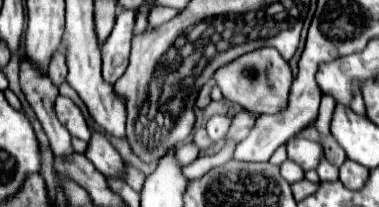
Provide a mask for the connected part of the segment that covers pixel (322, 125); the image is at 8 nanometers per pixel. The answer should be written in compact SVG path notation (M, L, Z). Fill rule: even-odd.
M324 93L322 103L320 103L320 113L318 113L318 119L316 119L316 129L320 133L330 133L328 125L330 125L330 119L332 119L332 109L334 109L334 99L332 99L332 95Z

